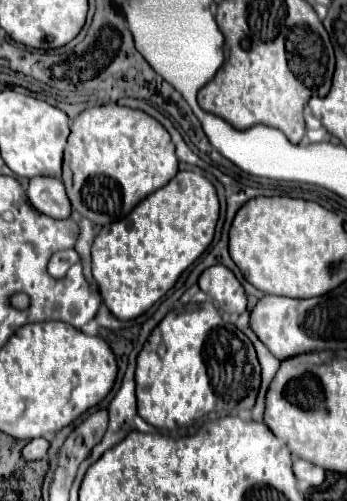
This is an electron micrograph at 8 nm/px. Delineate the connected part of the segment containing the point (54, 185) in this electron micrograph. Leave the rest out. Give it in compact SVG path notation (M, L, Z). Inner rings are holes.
M32 178L28 184L28 198L42 214L64 220L70 218L72 206L60 178Z

